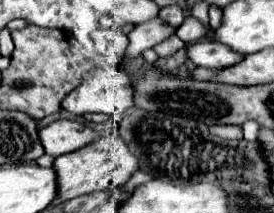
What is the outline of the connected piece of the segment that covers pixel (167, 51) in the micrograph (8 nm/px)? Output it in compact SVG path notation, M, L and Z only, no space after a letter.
M173 34L173 36L169 36L167 40L163 40L161 44L157 44L157 46L155 46L155 52L157 52L161 58L167 58L167 56L175 54L175 52L181 50L181 48L185 48L185 42L181 42L181 38L179 38L177 34Z

